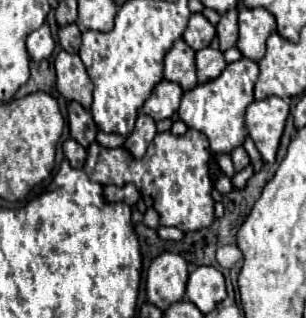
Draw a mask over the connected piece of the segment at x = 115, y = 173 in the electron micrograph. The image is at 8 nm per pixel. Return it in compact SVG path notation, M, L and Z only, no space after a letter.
M188 129L182 137L172 135L170 131L158 133L150 143L142 159L132 159L130 153L122 147L108 149L98 143L88 147L88 161L84 171L88 177L102 185L126 185L132 183L140 193L154 199L154 209L160 213L160 225L178 227L182 231L198 231L208 227L214 221L214 199L212 199L212 181L208 175L208 139L204 133Z

